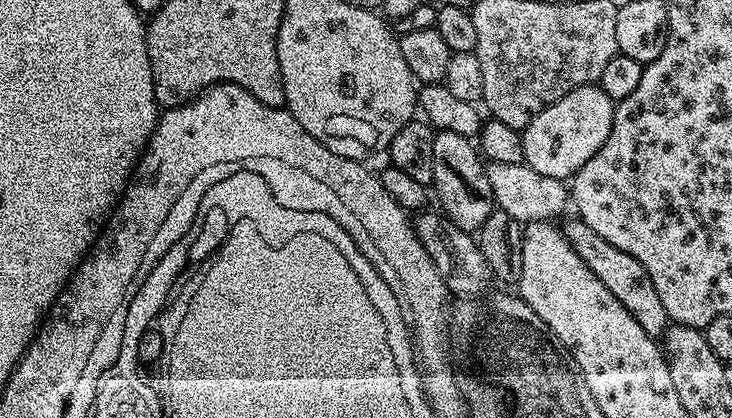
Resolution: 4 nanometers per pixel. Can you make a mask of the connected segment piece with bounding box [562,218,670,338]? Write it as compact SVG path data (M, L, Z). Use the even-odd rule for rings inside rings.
M571 219L563 221L565 224L562 224L562 231L570 242L570 246L574 246L574 254L578 254L578 258L582 258L582 262L586 262L586 266L590 266L590 271L614 294L614 298L618 299L618 302L621 302L622 306L630 311L630 314L634 315L635 321L642 330L645 330L646 334L650 334L654 338L661 337L670 321L665 306L662 305L662 300L654 289L654 282L646 273L645 267L626 251L618 249L618 246L613 246L600 237L595 230L590 230L590 226L586 226L584 220Z

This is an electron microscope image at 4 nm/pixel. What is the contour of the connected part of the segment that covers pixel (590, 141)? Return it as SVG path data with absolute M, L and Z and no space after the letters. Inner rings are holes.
M600 86L576 87L546 110L540 111L522 130L523 154L526 164L538 174L566 180L574 176L601 148L613 126L615 101Z

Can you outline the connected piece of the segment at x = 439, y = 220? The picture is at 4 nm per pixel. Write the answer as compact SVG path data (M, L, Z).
M421 211L414 220L416 233L426 250L426 254L430 254L430 258L434 262L438 274L443 278L444 284L453 297L461 296L464 300L473 299L472 301L475 301L477 298L485 295L493 287L491 284L494 284L494 277L490 266L487 265L486 258L482 256L482 250L480 249L477 237L471 232L464 232L458 226L454 226L454 222L450 222L448 217L439 211L436 211L437 213L428 211Z

